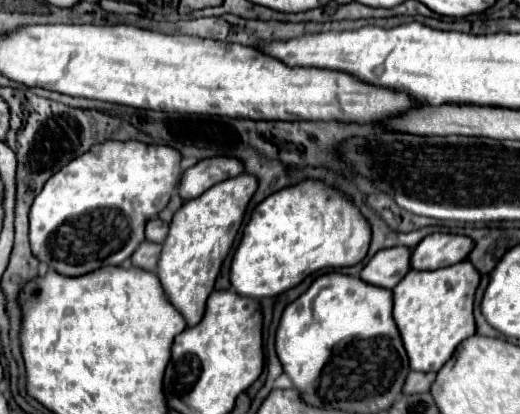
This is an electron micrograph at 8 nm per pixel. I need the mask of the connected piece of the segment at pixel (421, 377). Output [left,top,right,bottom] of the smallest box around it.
[404,372,436,394]

